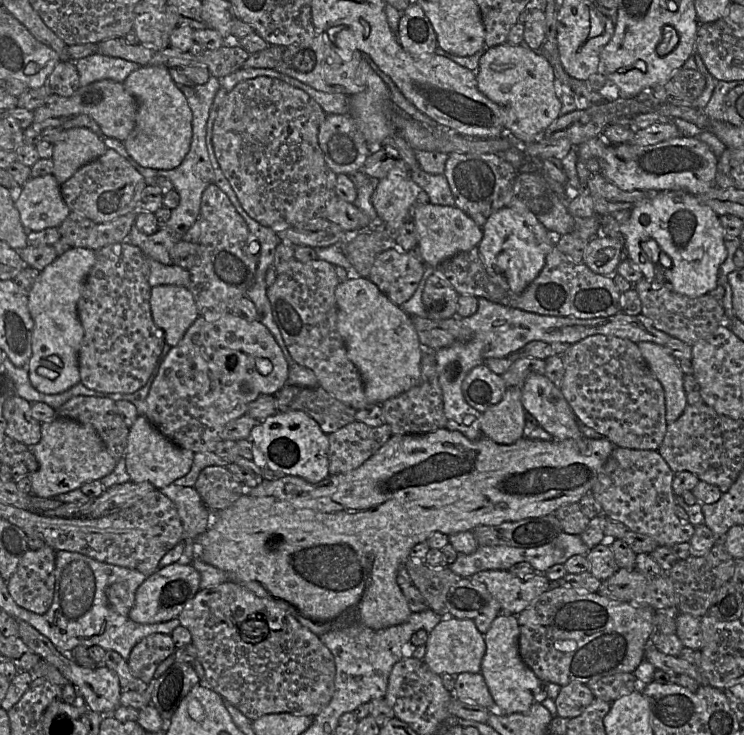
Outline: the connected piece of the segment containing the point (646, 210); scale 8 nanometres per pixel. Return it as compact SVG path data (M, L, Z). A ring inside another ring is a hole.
M684 190L660 191L654 198L631 209L631 216L626 223L620 227L624 238L624 256L630 259L651 282L653 287L662 284L677 294L696 298L709 294L718 286L718 274L722 263L727 257L724 244L724 230L717 215L710 207L701 203L696 195ZM654 240L671 260L671 267L665 268L658 262L652 261L643 250L643 243Z

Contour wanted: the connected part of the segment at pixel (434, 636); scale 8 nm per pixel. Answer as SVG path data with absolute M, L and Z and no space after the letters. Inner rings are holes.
M457 618L443 620L428 635L423 661L437 675L479 673L486 651L484 636L479 632L473 620Z

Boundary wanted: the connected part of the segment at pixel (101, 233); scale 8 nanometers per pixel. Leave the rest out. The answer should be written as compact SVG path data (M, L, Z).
M132 211L112 221L97 224L88 236L86 247L98 251L105 246L125 241L136 218L137 214Z

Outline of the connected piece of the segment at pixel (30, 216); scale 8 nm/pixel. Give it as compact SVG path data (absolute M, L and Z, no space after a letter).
M52 174L30 178L15 194L15 206L27 231L59 227L70 213Z

